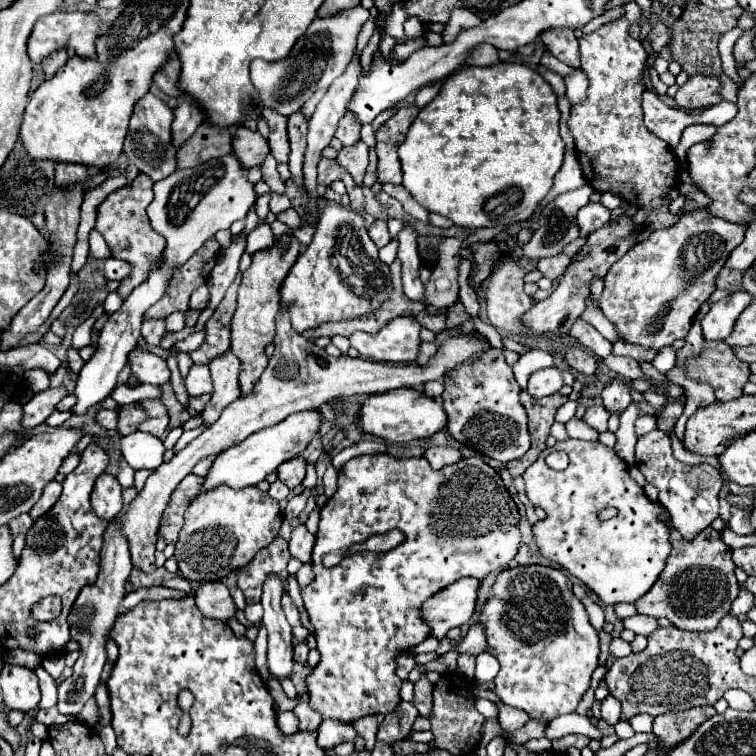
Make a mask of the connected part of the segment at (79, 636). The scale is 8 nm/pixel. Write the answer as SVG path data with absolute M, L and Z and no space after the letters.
M111 521L103 535L103 549L101 549L101 567L97 581L83 587L79 597L75 599L71 613L69 613L69 625L71 625L71 639L79 643L79 659L75 661L73 675L59 683L59 703L57 709L63 715L79 715L83 705L93 697L99 677L103 671L103 665L107 661L107 641L113 629L113 623L119 615L119 605L125 599L125 583L131 573L133 565L129 559L129 547L125 539L121 539L121 533L117 531L117 525Z

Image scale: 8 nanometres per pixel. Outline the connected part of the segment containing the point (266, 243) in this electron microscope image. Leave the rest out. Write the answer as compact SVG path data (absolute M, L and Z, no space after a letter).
M259 223L249 235L247 235L247 253L253 255L255 251L261 251L261 249L269 249L273 247L275 243L275 237L273 237L273 231L267 223Z

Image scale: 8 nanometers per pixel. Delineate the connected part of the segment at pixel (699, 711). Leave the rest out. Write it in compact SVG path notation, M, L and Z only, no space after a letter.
M705 705L705 707L687 709L687 711L671 711L665 715L657 715L655 735L659 737L659 741L667 745L667 751L669 751L669 747L675 747L677 743L681 743L681 739L687 739L699 723L713 717L715 713L717 713L715 707Z

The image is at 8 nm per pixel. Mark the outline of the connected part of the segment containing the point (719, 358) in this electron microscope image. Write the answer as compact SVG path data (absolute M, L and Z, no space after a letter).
M703 343L701 357L695 359L695 361L689 361L685 365L685 369L689 371L689 375L693 379L713 385L717 401L731 401L731 399L741 397L743 395L743 385L749 379L749 365L739 361L729 345L719 345L719 343Z

